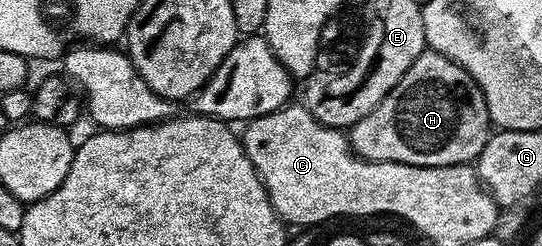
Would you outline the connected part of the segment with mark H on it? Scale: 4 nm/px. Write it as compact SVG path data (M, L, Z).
M428 48L378 106L347 130L349 145L357 157L412 166L472 163L483 152L490 135L487 102L479 84L459 64Z

